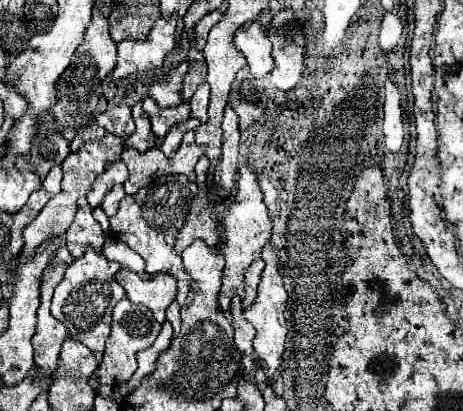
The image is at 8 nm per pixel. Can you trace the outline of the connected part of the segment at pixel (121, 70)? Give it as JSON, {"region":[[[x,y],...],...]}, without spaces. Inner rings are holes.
{"region":[[[159,18],[145,39],[125,39],[117,43],[117,65],[113,69],[113,79],[159,67],[165,55],[175,47],[176,28],[176,19]]]}

